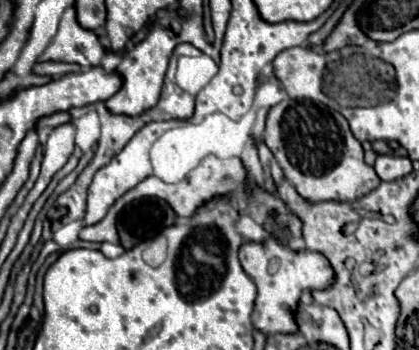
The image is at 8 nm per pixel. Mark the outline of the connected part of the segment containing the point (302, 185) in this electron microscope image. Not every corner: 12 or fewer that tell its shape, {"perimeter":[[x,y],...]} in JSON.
{"perimeter":[[311,99],[267,113],[263,141],[307,201],[381,183],[347,119]]}

